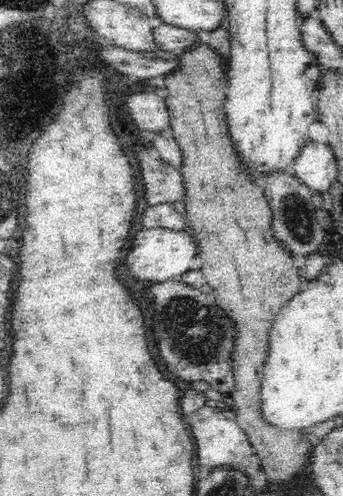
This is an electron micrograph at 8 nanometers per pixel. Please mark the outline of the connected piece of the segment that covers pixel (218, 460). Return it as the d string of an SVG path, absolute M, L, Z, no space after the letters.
M205 405L189 416L188 424L196 439L197 458L203 472L211 470L214 466L229 463L235 469L241 469L255 479L260 469L260 462L237 422L235 411Z

